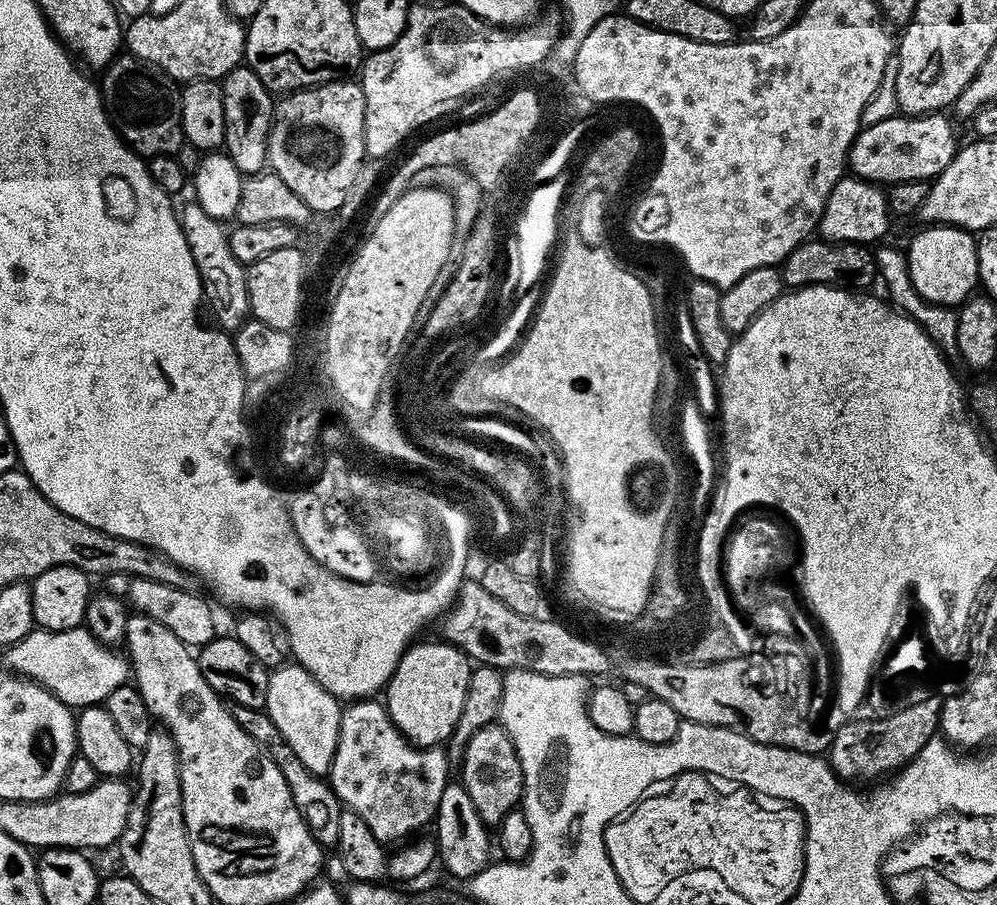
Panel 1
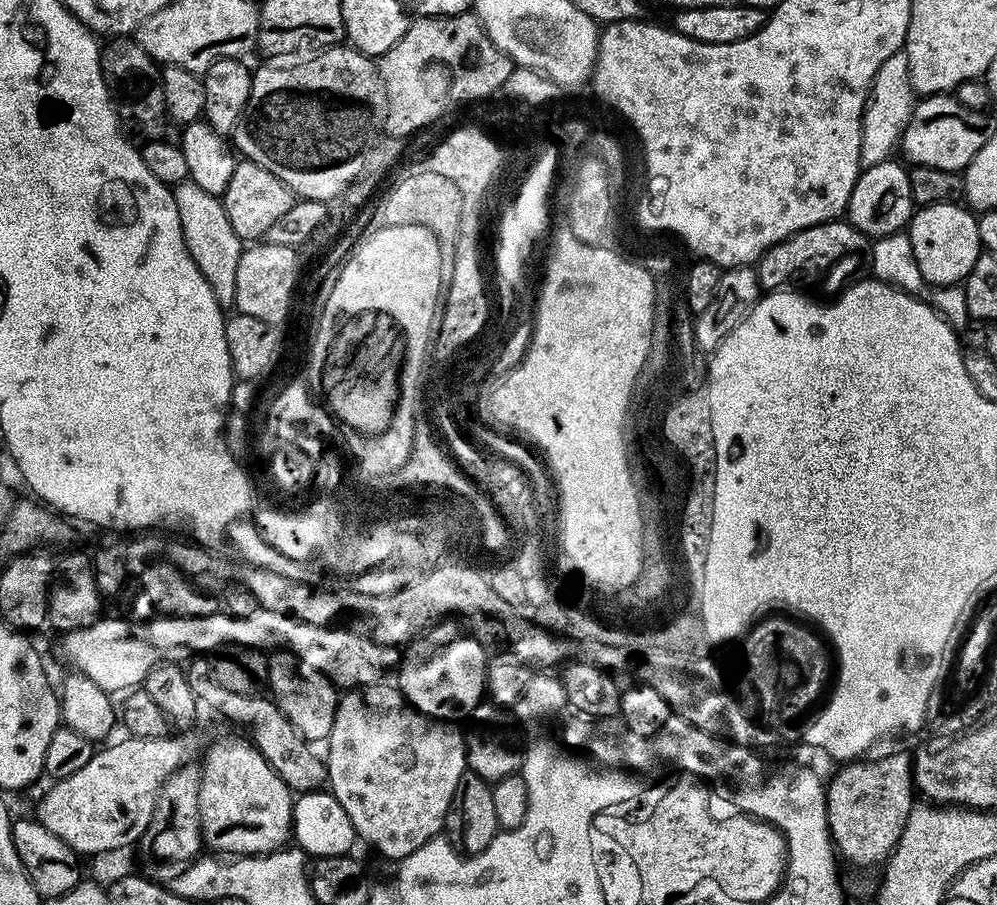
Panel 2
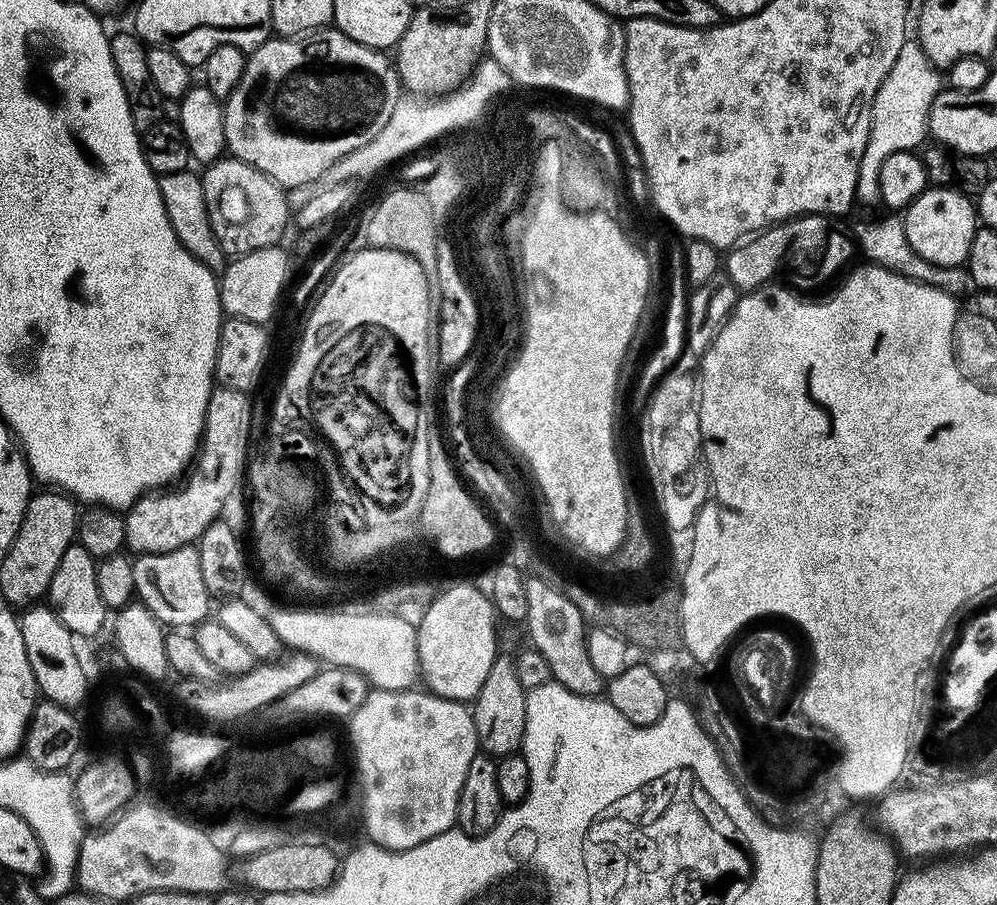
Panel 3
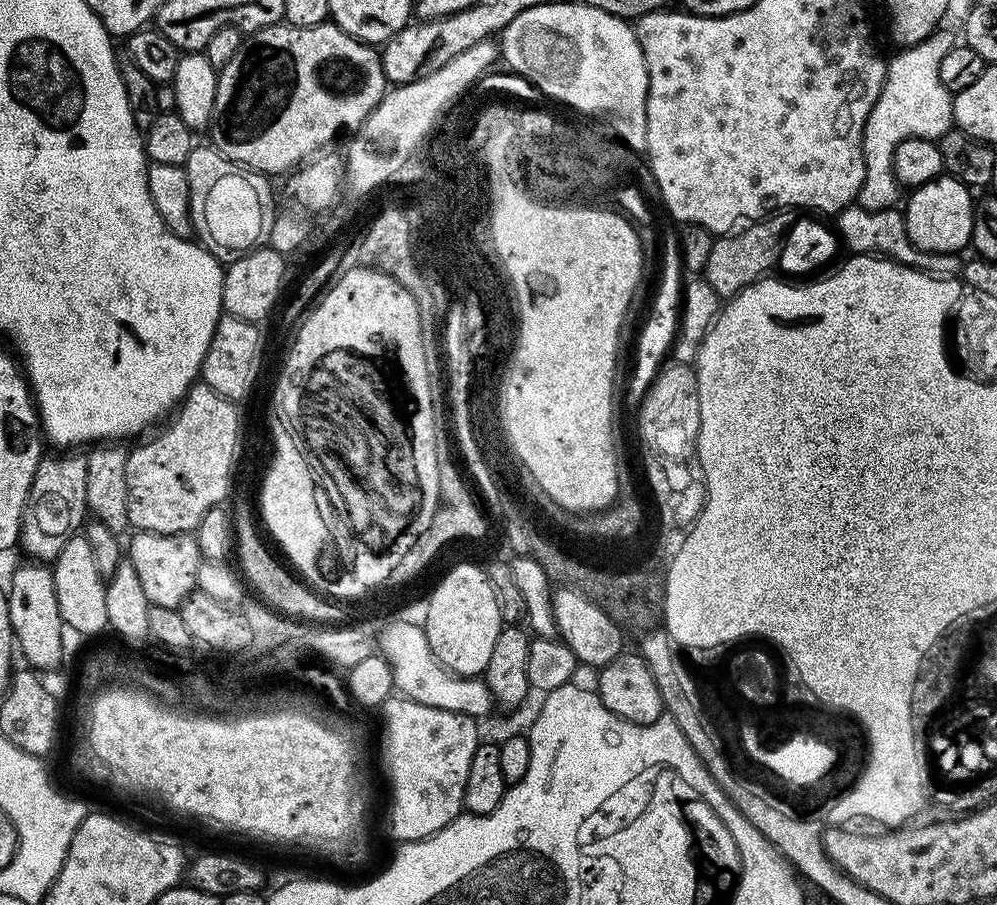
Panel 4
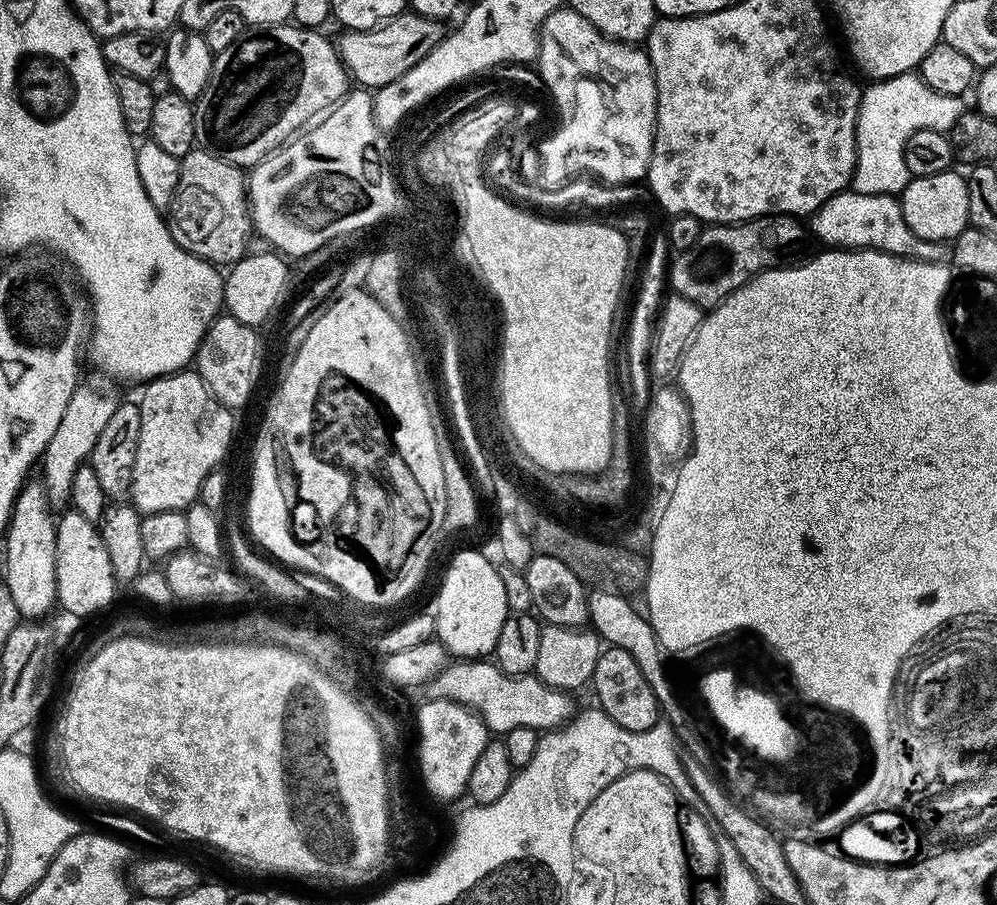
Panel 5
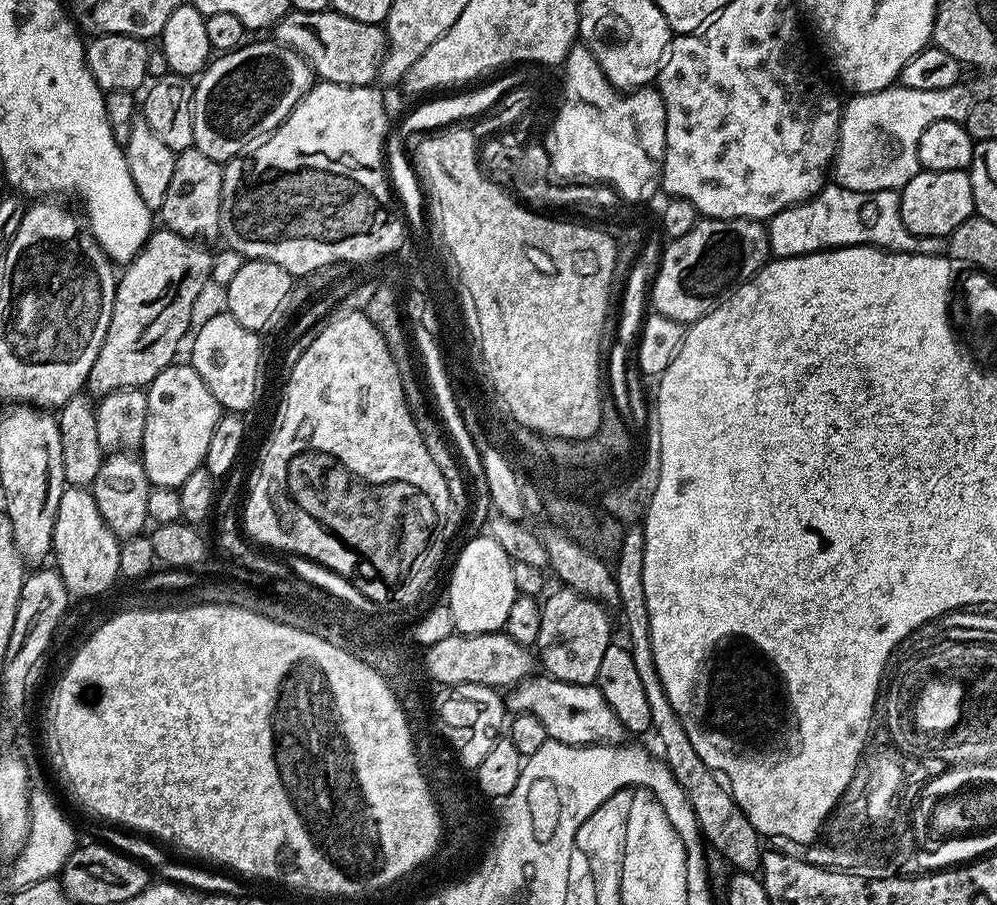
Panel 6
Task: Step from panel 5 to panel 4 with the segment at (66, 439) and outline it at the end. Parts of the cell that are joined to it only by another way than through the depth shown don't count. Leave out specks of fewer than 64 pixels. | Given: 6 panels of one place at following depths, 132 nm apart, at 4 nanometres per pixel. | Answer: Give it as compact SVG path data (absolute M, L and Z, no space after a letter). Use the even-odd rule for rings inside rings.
M68 450L64 456L45 455L38 462L30 494L26 498L24 517L20 523L19 547L25 557L36 562L54 562L62 554L62 546L81 531L86 520L86 462L87 455L75 456Z

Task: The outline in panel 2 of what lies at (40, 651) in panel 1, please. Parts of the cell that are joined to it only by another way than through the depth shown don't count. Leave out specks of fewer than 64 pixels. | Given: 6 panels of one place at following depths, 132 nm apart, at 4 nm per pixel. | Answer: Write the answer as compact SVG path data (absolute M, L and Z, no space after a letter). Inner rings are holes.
M257 606L254 614L246 618L228 616L219 610L205 616L157 615L145 623L133 623L129 619L101 618L90 626L73 632L63 633L60 648L64 656L73 664L77 673L90 678L109 694L127 693L143 685L146 674L160 664L183 665L193 658L220 648L223 644L241 644L247 648L261 650L283 650L292 653L302 662L314 666L337 689L347 690L366 684L375 684L381 679L388 664L385 645L376 644L348 629L339 626L310 626L286 614L274 614Z

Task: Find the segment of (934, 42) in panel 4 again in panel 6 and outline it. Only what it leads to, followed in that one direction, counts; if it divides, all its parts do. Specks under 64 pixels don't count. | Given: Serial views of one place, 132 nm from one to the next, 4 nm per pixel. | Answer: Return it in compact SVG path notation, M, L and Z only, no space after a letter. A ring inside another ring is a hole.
M963 83L950 86L946 90L910 90L893 86L886 90L871 92L865 96L856 94L852 101L845 103L840 117L840 141L836 147L834 161L834 180L846 190L858 190L859 192L877 192L878 190L899 190L905 188L921 171L918 158L918 142L926 130L939 120L959 120L961 122L970 114L970 106L974 99L974 93L964 88Z

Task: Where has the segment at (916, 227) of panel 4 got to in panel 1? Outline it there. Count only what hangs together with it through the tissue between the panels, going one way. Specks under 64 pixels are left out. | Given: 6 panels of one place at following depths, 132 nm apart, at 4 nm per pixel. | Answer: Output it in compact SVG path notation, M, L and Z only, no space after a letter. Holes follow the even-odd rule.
M934 224L921 227L921 232L909 242L906 247L908 258L908 269L910 270L910 279L914 282L914 290L922 294L935 304L947 304L949 306L959 306L977 291L980 271L978 270L978 254L976 246L977 237L966 228L954 228L951 224Z

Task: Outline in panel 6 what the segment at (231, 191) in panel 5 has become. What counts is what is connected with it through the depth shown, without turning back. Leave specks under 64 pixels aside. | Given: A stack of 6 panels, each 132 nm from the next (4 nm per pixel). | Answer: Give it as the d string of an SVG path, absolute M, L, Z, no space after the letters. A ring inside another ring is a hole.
M195 146L179 153L174 166L174 178L170 178L170 187L166 189L166 198L158 210L160 220L167 231L185 236L193 242L209 242L220 236L220 207L222 206L221 161L206 158Z

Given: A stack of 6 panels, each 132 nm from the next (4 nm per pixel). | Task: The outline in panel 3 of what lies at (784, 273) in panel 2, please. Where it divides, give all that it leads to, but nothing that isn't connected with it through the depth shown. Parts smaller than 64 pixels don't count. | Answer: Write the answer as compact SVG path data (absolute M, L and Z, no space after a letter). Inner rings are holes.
M793 216L781 224L773 224L735 245L723 261L723 271L740 294L771 285L777 279L776 264L780 264L784 256L792 256L792 264L796 264L800 272L808 272L808 276L828 276L832 268L840 268L844 260L854 260L858 252L853 233L849 229L847 232L840 223L830 216Z

